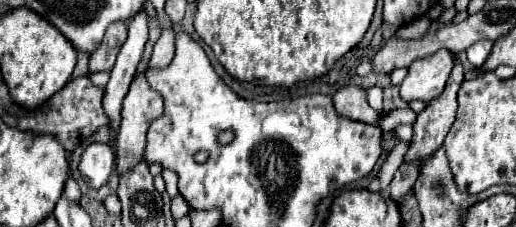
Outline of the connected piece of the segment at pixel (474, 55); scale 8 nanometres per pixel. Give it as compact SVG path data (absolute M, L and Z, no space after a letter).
M479 41L479 43L475 43L473 47L469 47L469 49L467 49L467 59L469 59L469 63L471 63L473 67L481 67L481 65L487 61L487 57L489 57L491 47L493 47L493 43L489 43L489 41Z

